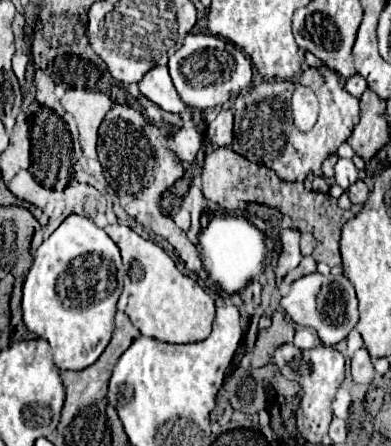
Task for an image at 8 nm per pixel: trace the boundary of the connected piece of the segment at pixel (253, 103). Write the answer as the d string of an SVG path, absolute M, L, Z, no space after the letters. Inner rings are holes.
M310 67L298 77L298 83L310 87L320 99L318 121L308 133L298 131L292 123L290 97L296 81L276 81L276 79L262 81L260 85L248 89L246 93L240 93L234 105L232 149L238 155L250 159L252 163L272 169L284 181L304 181L308 173L320 177L324 159L336 155L338 147L350 137L354 125L360 119L358 99L342 87L338 75L332 69L324 67L324 77L322 77L318 69Z

